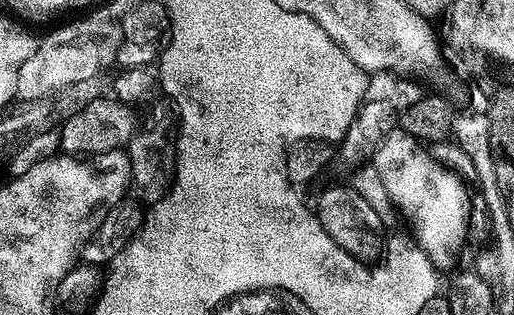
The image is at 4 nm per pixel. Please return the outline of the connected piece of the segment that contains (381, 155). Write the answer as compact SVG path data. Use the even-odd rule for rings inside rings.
M402 131L390 133L375 152L373 166L375 165L375 173L379 176L388 199L399 208L400 215L411 224L410 232L414 240L419 242L425 255L429 255L436 269L446 271L454 267L455 256L462 251L463 244L467 241L467 228L471 225L471 193L467 190L466 183L453 170L446 169L433 154L426 153L423 149L426 149L424 142L410 137L408 133Z

